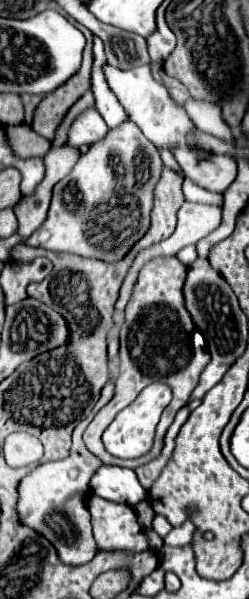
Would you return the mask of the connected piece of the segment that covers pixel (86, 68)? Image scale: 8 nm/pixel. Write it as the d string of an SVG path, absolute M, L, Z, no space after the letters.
M68 16L68 21L76 28L81 30L86 36L86 46L84 48L84 60L82 60L82 68L80 72L70 78L64 86L60 86L56 92L48 94L40 106L36 108L34 114L34 122L32 128L34 132L38 132L40 136L54 140L56 138L56 130L60 126L60 122L64 120L66 112L76 104L76 100L88 92L88 76L92 76L92 32L86 27L78 24L75 20Z

